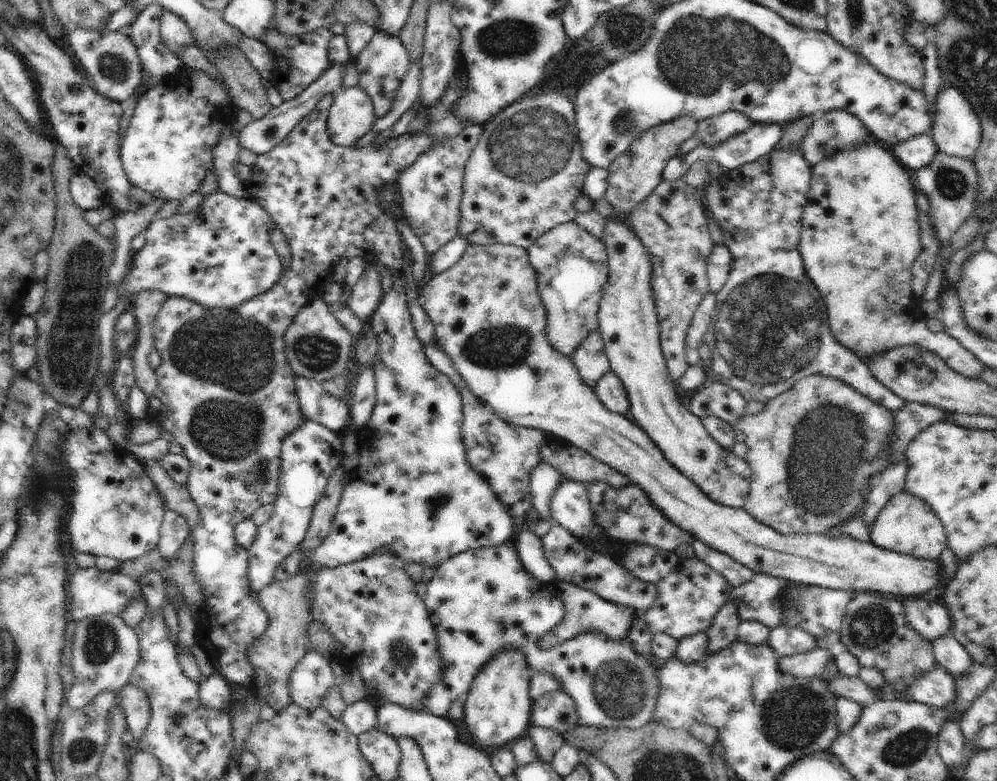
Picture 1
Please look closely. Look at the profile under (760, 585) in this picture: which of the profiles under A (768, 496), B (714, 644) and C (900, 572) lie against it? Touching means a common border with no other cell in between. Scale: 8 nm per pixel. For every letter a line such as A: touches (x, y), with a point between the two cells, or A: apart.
A: apart
B: touches (736, 609)
C: touches (774, 576)

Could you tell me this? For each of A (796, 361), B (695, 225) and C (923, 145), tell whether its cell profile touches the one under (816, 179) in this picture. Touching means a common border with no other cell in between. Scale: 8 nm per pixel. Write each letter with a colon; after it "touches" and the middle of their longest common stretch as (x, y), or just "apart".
A: touches (815, 284)
B: apart
C: touches (900, 163)

